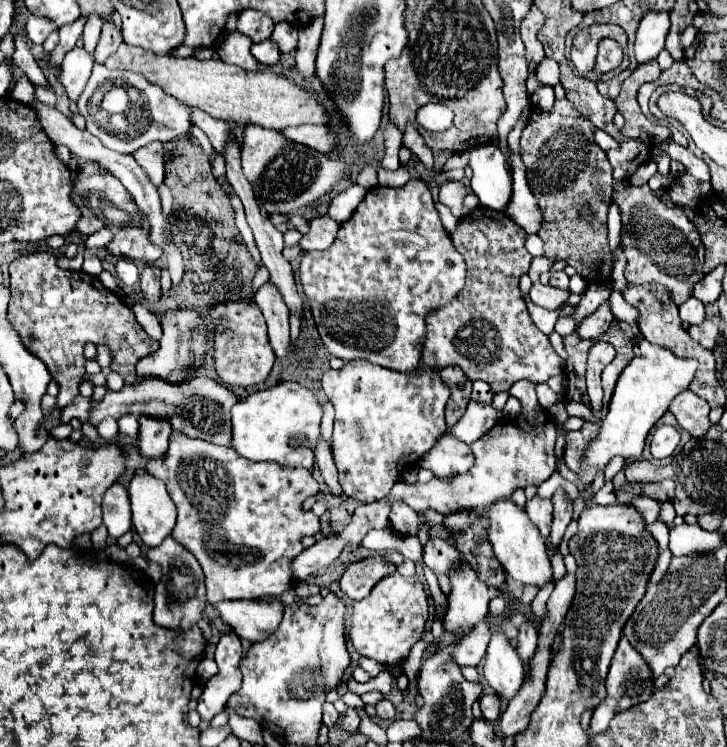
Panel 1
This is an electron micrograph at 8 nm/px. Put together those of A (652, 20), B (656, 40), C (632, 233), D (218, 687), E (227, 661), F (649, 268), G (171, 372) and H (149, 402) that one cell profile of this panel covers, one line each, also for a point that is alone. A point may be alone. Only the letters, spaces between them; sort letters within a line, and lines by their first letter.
A B
C F
D E
G
H

